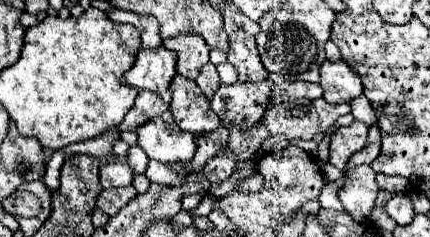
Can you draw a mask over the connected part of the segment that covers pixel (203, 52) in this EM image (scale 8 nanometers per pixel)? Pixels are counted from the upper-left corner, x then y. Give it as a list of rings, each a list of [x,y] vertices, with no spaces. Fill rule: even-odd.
[[[180,34],[174,38],[166,38],[162,42],[166,48],[178,54],[178,74],[190,80],[196,80],[200,68],[208,62],[210,46],[206,46],[200,34]]]

